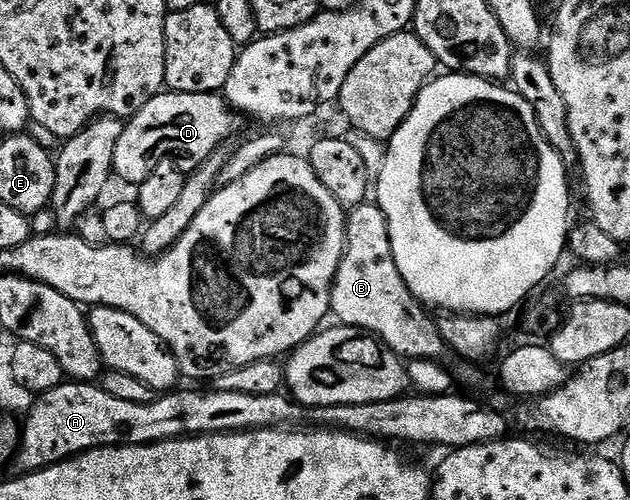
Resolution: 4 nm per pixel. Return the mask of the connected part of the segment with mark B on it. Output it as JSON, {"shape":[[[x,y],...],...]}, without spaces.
{"shape":[[[362,204],[348,211],[345,255],[333,281],[329,309],[340,325],[358,326],[360,330],[376,334],[402,360],[441,360],[447,354],[434,317],[431,318],[430,311],[413,297],[395,264],[387,216],[376,204]]]}

